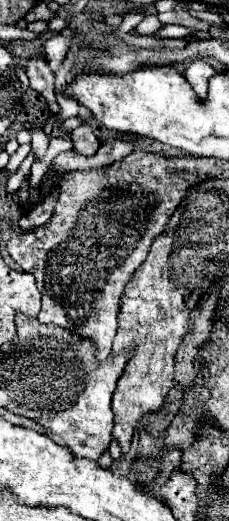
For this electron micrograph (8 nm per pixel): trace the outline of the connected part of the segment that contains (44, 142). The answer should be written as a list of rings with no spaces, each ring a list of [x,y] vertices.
[[[42,128],[32,130],[32,142],[30,144],[32,144],[32,152],[36,154],[36,160],[40,160],[48,150],[48,136],[42,132]]]

